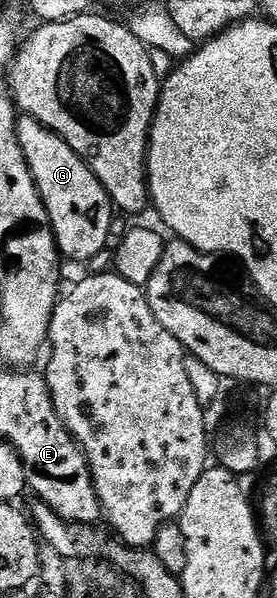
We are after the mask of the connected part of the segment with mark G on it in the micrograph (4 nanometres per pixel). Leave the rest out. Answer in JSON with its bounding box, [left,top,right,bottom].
[18,114,112,261]

